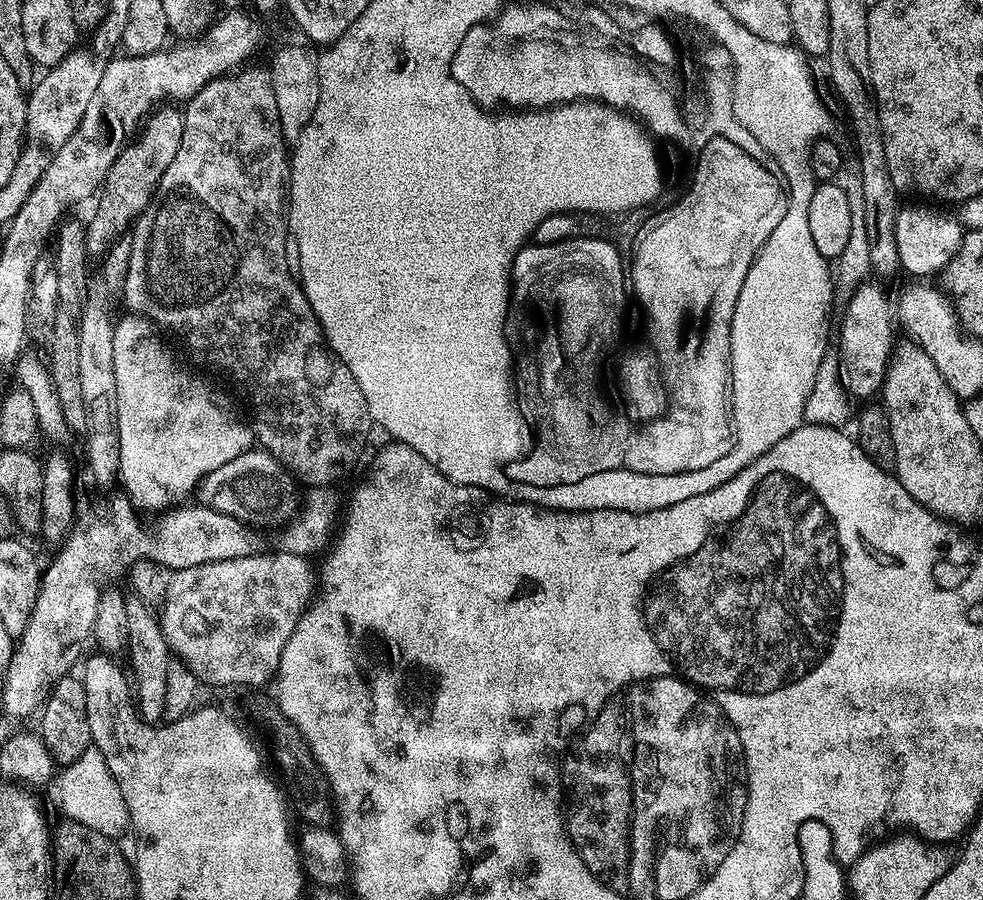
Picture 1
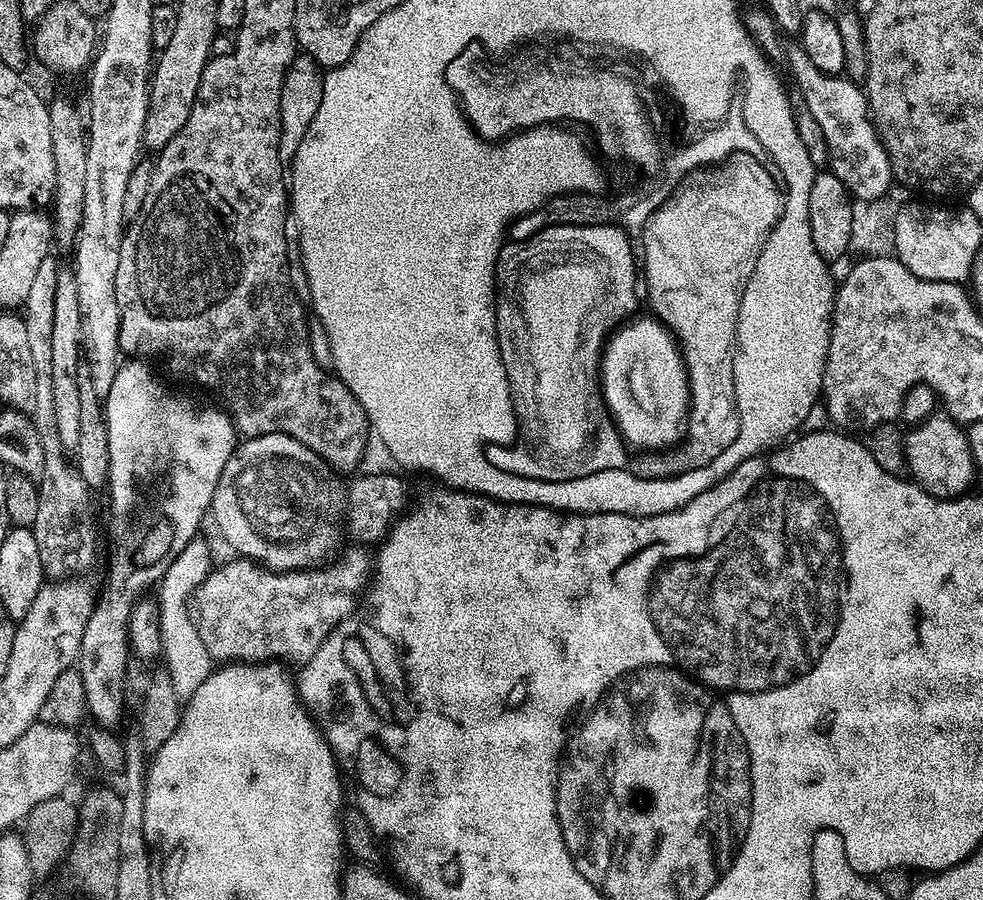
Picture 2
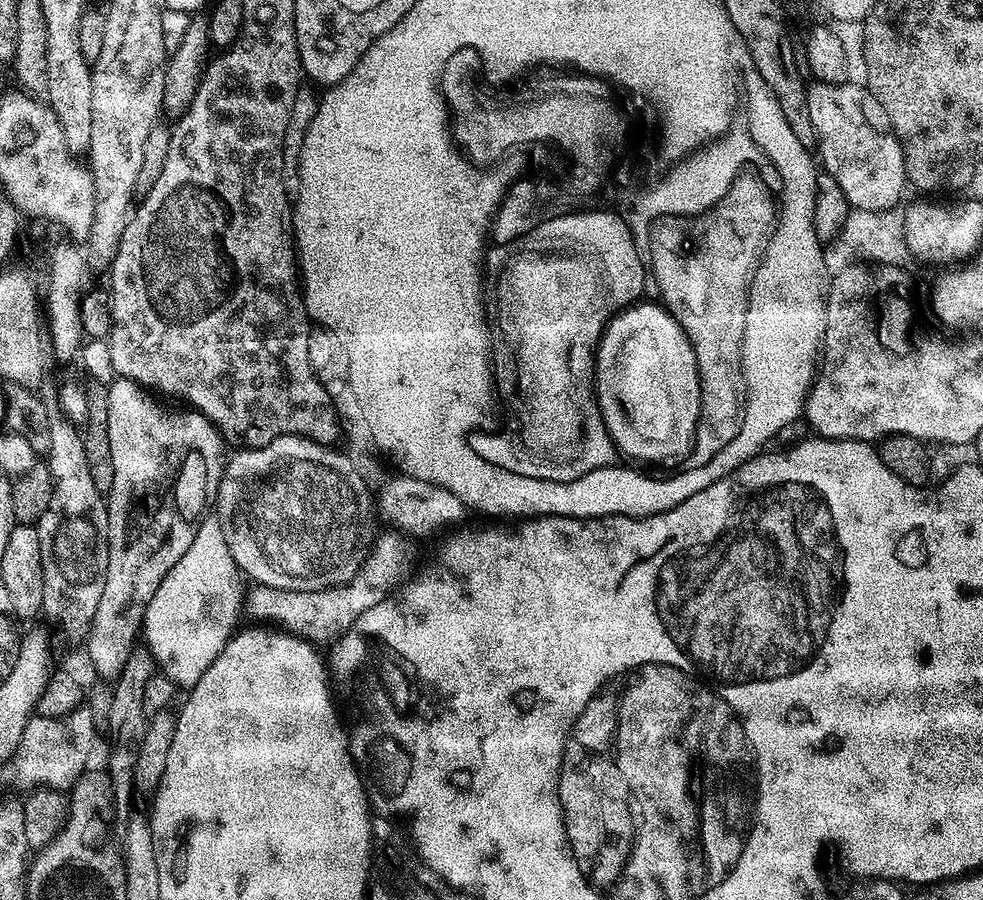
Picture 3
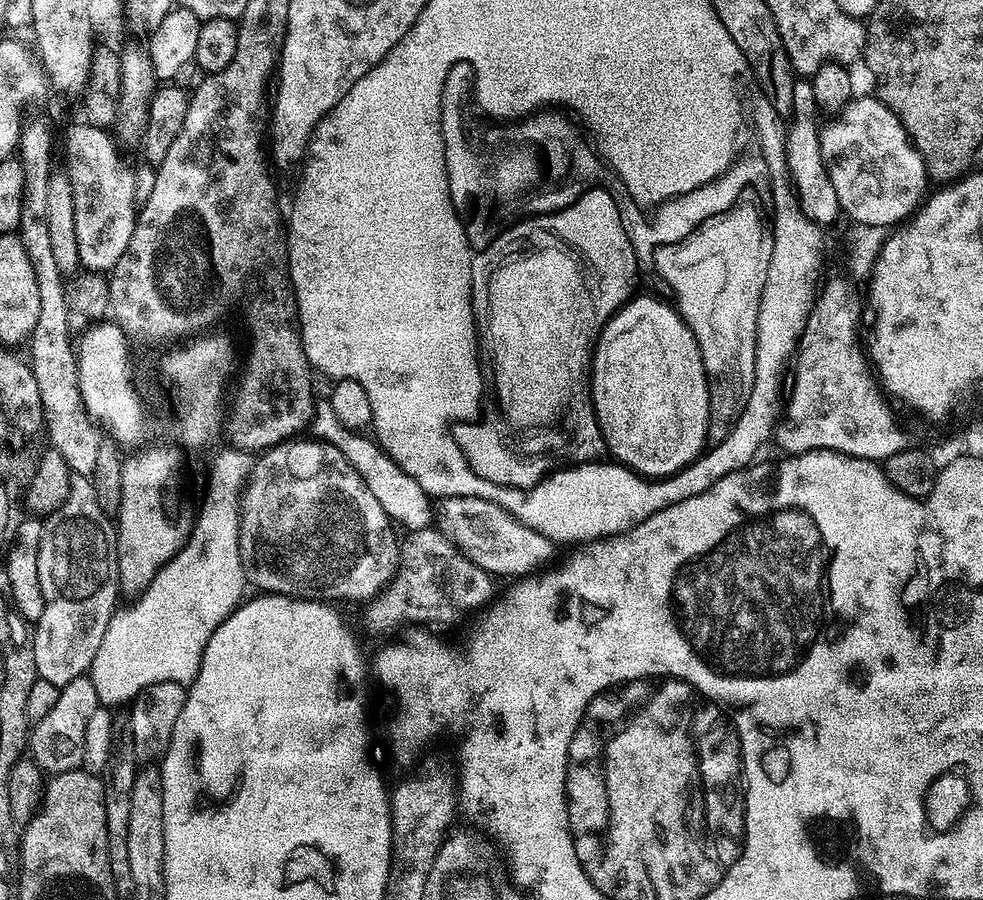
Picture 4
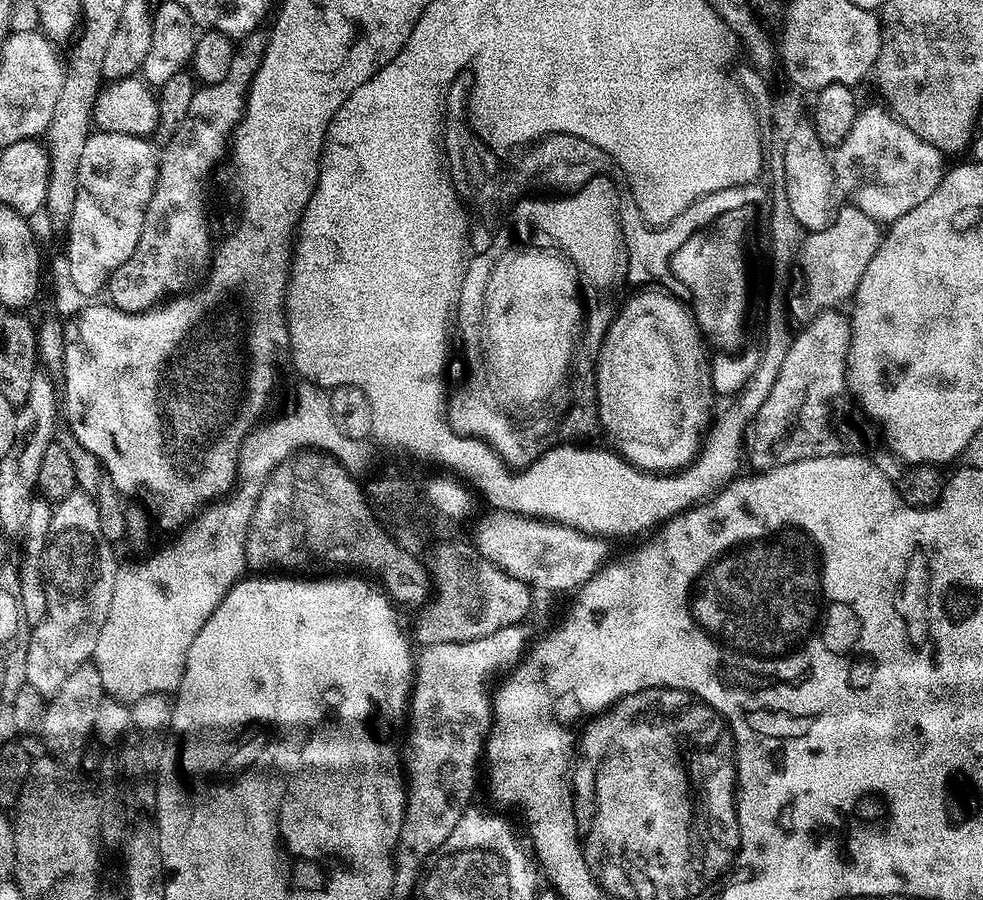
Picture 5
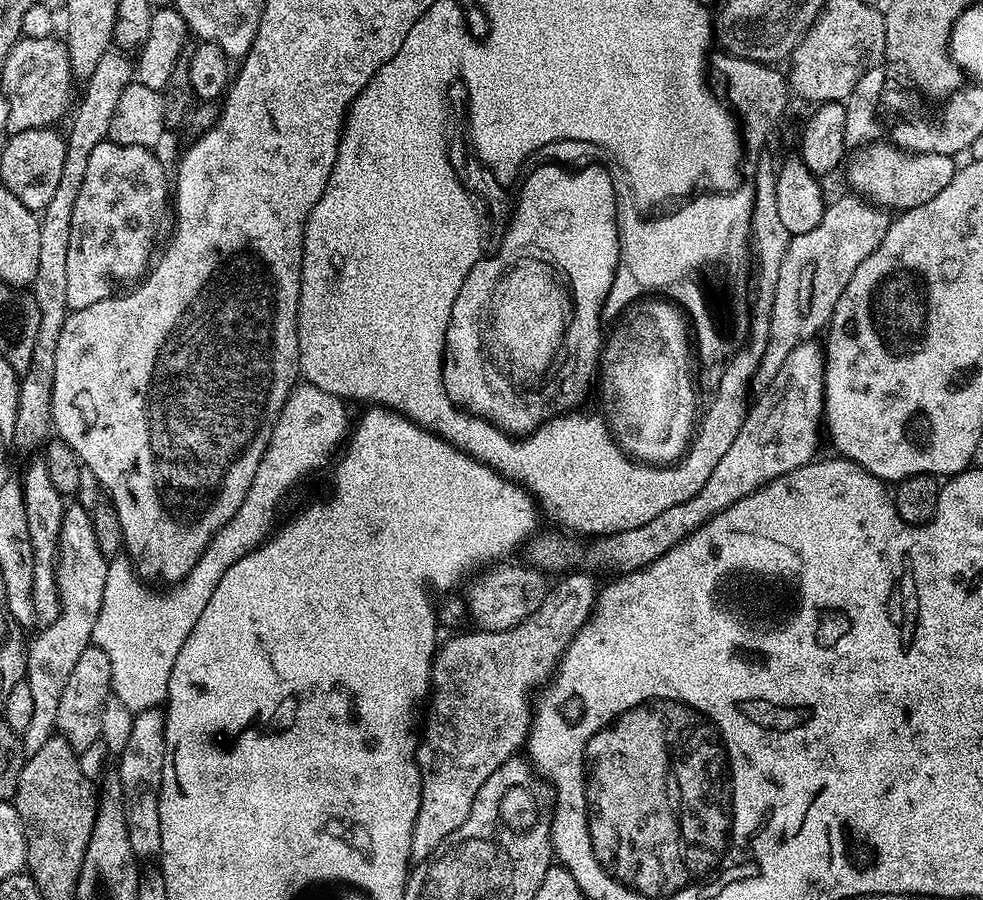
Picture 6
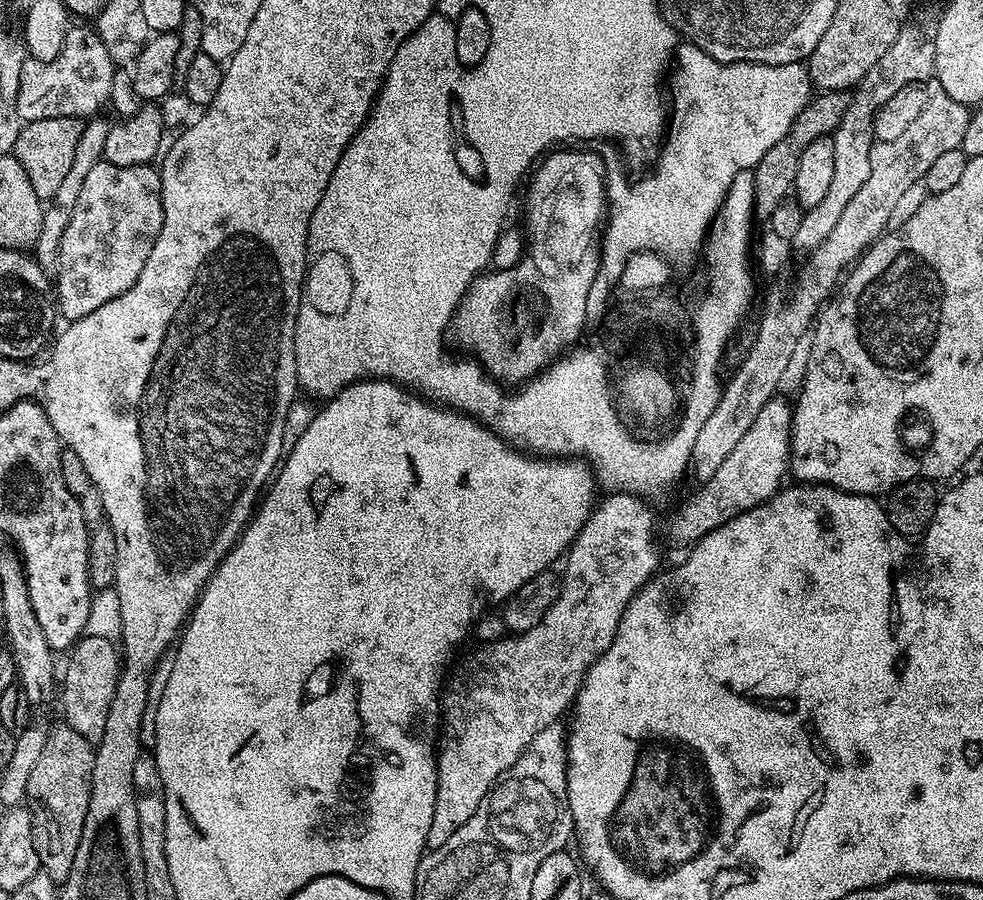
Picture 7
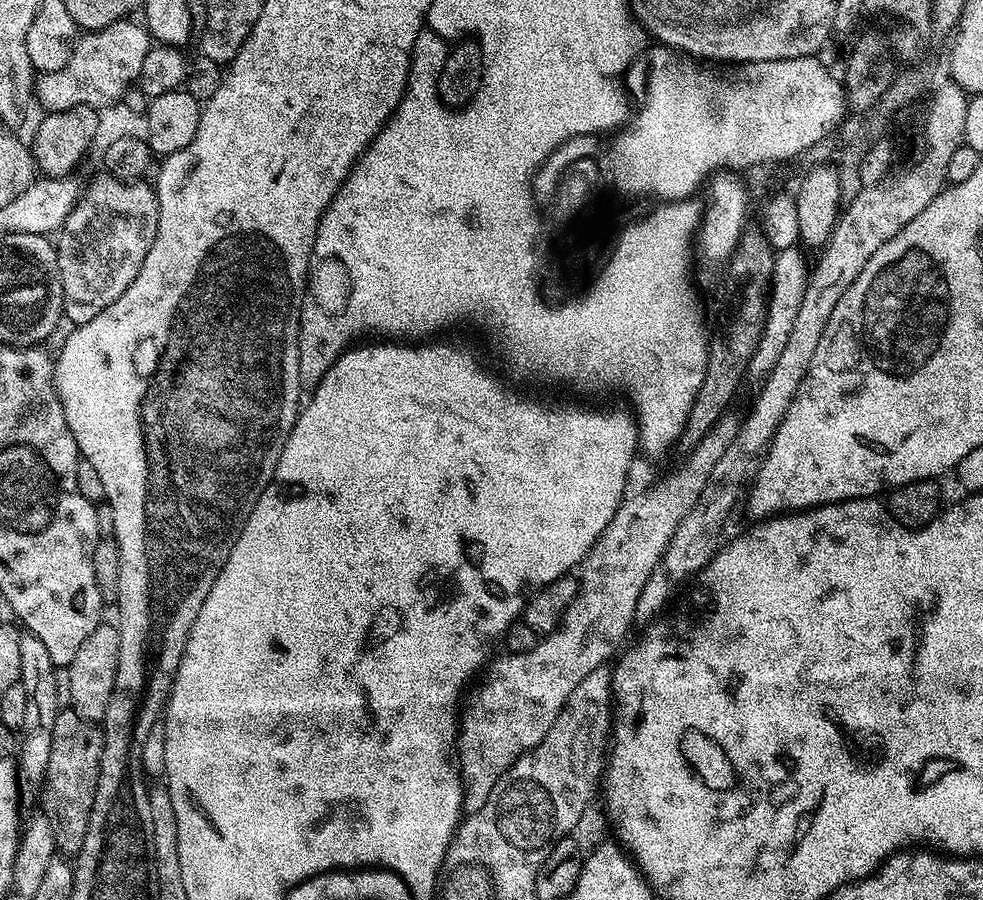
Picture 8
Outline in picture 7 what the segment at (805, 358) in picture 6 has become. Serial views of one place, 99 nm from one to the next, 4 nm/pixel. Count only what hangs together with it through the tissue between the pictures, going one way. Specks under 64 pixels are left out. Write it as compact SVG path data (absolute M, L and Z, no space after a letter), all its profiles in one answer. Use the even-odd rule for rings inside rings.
M773 398L762 406L754 426L746 430L738 446L730 450L726 462L714 470L709 480L699 485L700 489L677 510L668 524L668 536L676 544L691 546L699 542L710 530L718 530L730 518L746 510L754 510L759 504L766 504L785 483L784 475L790 472L792 454L792 412L793 405L781 398Z

